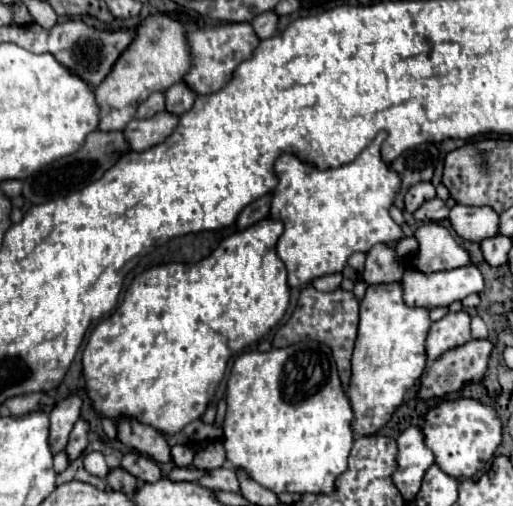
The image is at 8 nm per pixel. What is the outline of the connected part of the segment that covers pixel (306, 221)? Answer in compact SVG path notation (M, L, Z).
M381 131L375 137L375 141L359 153L359 159L353 159L351 163L341 165L339 169L317 171L315 167L301 163L295 155L289 155L289 153L281 155L275 161L273 171L277 177L277 187L273 189L269 219L279 219L285 225L283 235L277 241L277 257L287 267L289 287L301 287L301 285L307 285L309 281L313 281L315 277L325 277L329 273L343 271L347 259L353 253L357 253L357 251L367 253L377 243L399 241L403 237L401 227L389 215L389 207L399 189L399 177L381 159L379 147L385 137L387 137L387 133Z

